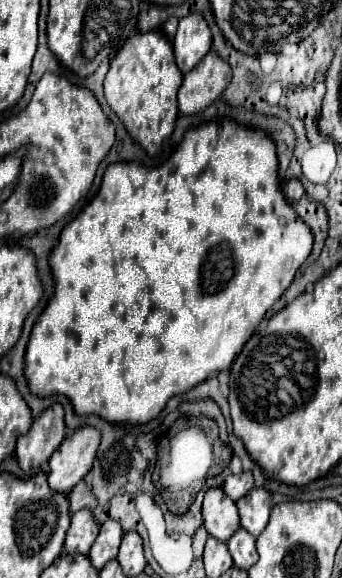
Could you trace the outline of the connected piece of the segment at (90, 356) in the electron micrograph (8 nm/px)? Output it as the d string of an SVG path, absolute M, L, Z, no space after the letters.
M221 119L191 127L183 135L183 141L175 149L175 153L161 167L151 169L139 161L113 163L107 167L99 193L79 213L79 217L63 227L59 243L49 259L57 283L55 295L35 323L25 353L25 375L35 395L61 393L71 399L77 415L93 413L109 423L149 423L161 413L169 397L187 393L191 387L205 381L211 373L229 369L247 339L255 333L267 309L291 285L295 271L303 265L313 247L311 229L303 223L303 219L299 219L299 215L295 215L291 203L279 187L279 161L275 149L277 147L273 139L265 131L239 125L235 119Z

